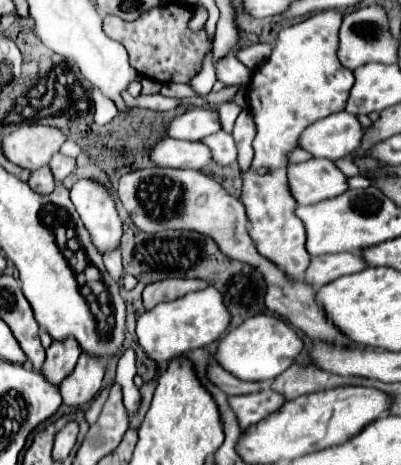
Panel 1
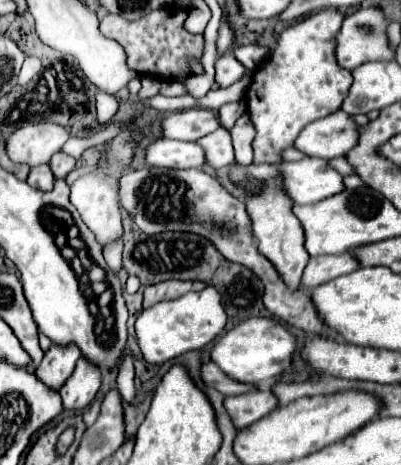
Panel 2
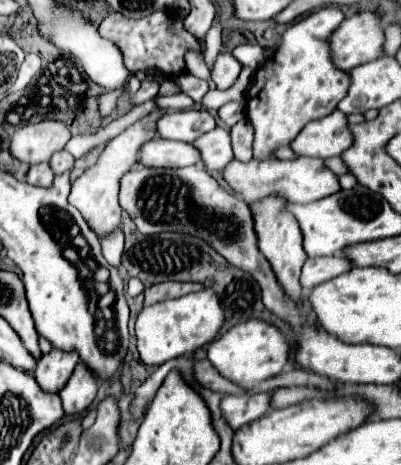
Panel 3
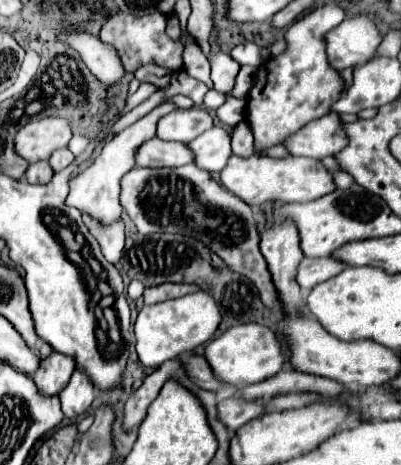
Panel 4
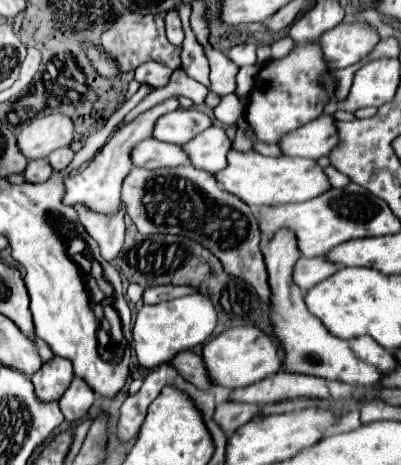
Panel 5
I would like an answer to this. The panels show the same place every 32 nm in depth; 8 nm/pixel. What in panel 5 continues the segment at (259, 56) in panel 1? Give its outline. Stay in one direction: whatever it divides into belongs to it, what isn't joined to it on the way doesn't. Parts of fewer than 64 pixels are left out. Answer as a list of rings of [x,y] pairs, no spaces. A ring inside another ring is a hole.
[[[238,44],[228,50],[226,54],[238,68],[250,66],[256,62],[256,44]]]

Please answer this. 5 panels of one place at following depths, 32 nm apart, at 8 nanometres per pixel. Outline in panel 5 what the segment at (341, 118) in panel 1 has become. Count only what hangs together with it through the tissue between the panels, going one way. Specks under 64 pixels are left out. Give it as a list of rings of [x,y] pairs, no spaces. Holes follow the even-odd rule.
[[[320,116],[300,126],[296,132],[288,132],[278,140],[280,152],[284,156],[320,158],[326,156],[336,146],[336,126],[332,116]]]

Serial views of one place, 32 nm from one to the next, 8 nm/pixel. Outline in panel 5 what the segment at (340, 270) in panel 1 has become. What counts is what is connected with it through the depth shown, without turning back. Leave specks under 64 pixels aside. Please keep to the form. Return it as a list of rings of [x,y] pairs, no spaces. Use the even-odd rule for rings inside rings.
[[[300,258],[294,266],[294,272],[292,272],[292,282],[302,290],[306,292],[308,288],[312,288],[314,284],[326,280],[328,276],[332,276],[334,272],[338,272],[340,266],[328,262],[328,260],[322,260],[322,258]]]

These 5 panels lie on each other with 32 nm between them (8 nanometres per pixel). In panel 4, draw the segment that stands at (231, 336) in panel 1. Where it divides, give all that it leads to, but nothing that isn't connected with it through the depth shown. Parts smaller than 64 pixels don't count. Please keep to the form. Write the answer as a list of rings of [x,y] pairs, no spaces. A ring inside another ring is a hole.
[[[242,324],[242,326],[228,328],[224,334],[220,334],[218,338],[206,344],[204,358],[210,364],[214,376],[220,382],[230,384],[234,388],[244,388],[248,384],[266,380],[268,376],[274,376],[276,372],[280,372],[286,362],[280,336],[260,324]]]

